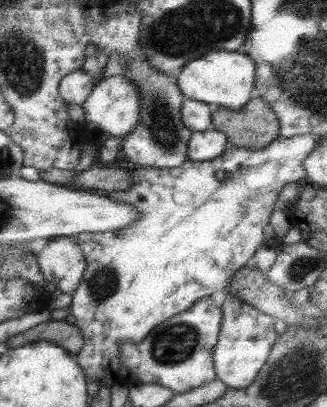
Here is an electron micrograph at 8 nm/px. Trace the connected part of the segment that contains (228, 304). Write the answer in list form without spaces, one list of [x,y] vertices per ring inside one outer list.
[[[232,295],[224,297],[220,305],[220,313],[222,313],[220,333],[212,351],[214,375],[230,389],[244,389],[256,379],[260,367],[266,363],[268,353],[278,337],[274,333],[274,319],[270,319],[268,315],[256,311],[254,307],[242,303]]]

